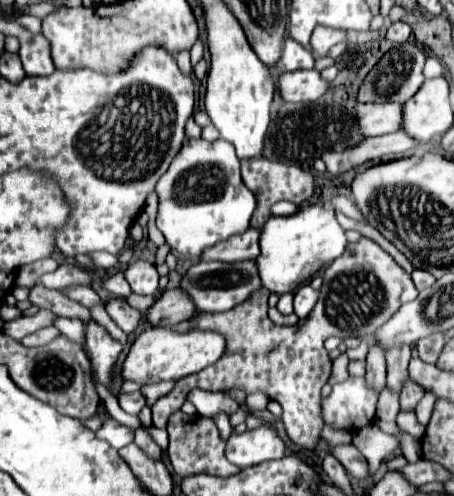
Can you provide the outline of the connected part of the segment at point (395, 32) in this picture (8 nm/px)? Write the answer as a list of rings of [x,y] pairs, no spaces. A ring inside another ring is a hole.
[[[404,22],[392,24],[392,26],[388,28],[386,38],[388,38],[390,42],[394,42],[394,44],[404,44],[404,42],[410,38],[410,26],[404,24]]]

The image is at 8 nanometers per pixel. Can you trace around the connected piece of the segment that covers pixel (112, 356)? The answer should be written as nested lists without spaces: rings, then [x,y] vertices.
[[[92,320],[86,330],[86,348],[88,348],[90,360],[92,360],[96,382],[110,388],[112,372],[114,372],[116,360],[122,352],[122,344],[112,340],[110,334]]]

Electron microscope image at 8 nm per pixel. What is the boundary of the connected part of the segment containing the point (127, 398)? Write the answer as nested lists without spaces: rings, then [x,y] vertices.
[[[138,390],[138,392],[130,392],[130,394],[120,394],[120,396],[118,396],[118,402],[120,402],[120,406],[122,406],[128,414],[138,414],[140,408],[146,404],[146,398],[144,398],[144,394]]]

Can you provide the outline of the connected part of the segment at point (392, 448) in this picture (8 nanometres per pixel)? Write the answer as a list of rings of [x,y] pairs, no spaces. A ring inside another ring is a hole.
[[[376,424],[358,430],[354,434],[354,446],[358,446],[358,450],[368,460],[368,474],[370,476],[374,476],[378,472],[382,462],[401,454],[398,438],[390,434],[384,434]],[[370,430],[376,432],[374,438],[370,436]]]

